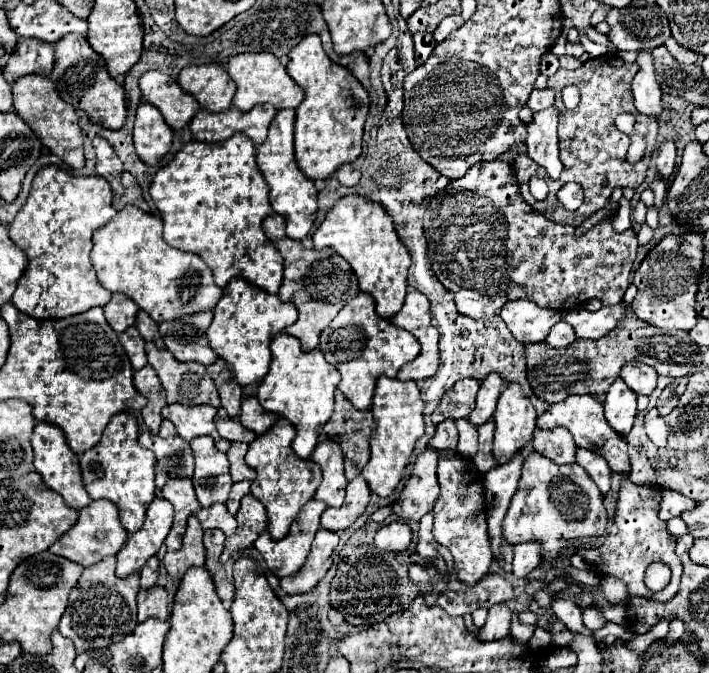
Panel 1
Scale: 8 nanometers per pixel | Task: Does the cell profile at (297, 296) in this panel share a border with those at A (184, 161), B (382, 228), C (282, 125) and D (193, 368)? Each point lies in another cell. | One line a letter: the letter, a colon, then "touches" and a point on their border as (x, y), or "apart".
A: touches (275, 247)
B: touches (344, 260)
C: touches (285, 227)
D: apart

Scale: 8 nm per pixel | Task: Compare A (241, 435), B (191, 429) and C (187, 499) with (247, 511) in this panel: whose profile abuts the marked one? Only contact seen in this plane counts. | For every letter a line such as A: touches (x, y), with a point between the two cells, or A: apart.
A: apart
B: apart
C: apart

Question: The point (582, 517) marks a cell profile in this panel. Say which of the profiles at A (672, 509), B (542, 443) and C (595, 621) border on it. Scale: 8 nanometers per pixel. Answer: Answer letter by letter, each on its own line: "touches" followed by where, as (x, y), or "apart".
A: apart
B: touches (552, 460)
C: apart

